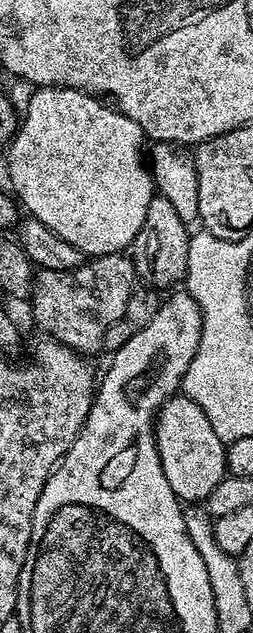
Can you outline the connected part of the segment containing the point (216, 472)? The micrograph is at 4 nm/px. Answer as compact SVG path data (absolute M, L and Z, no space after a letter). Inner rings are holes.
M183 395L171 397L160 408L154 424L162 471L174 495L184 503L203 502L228 473L226 442L214 435L214 427L210 427L202 407Z

